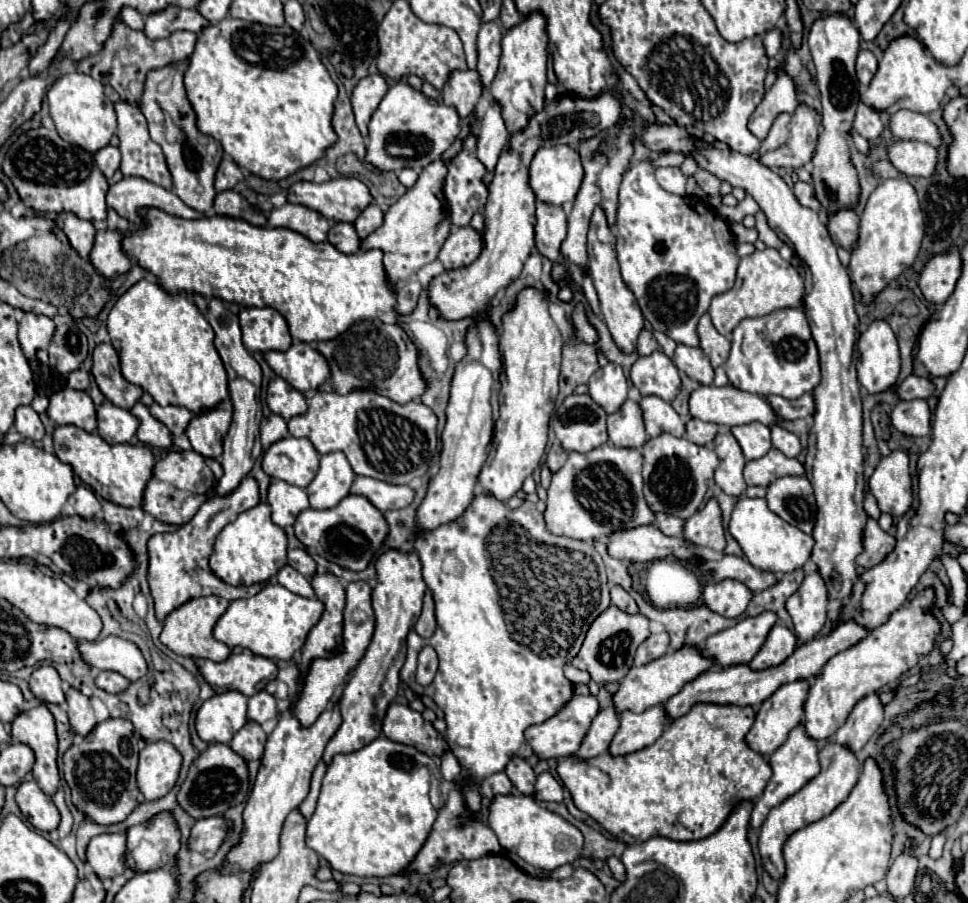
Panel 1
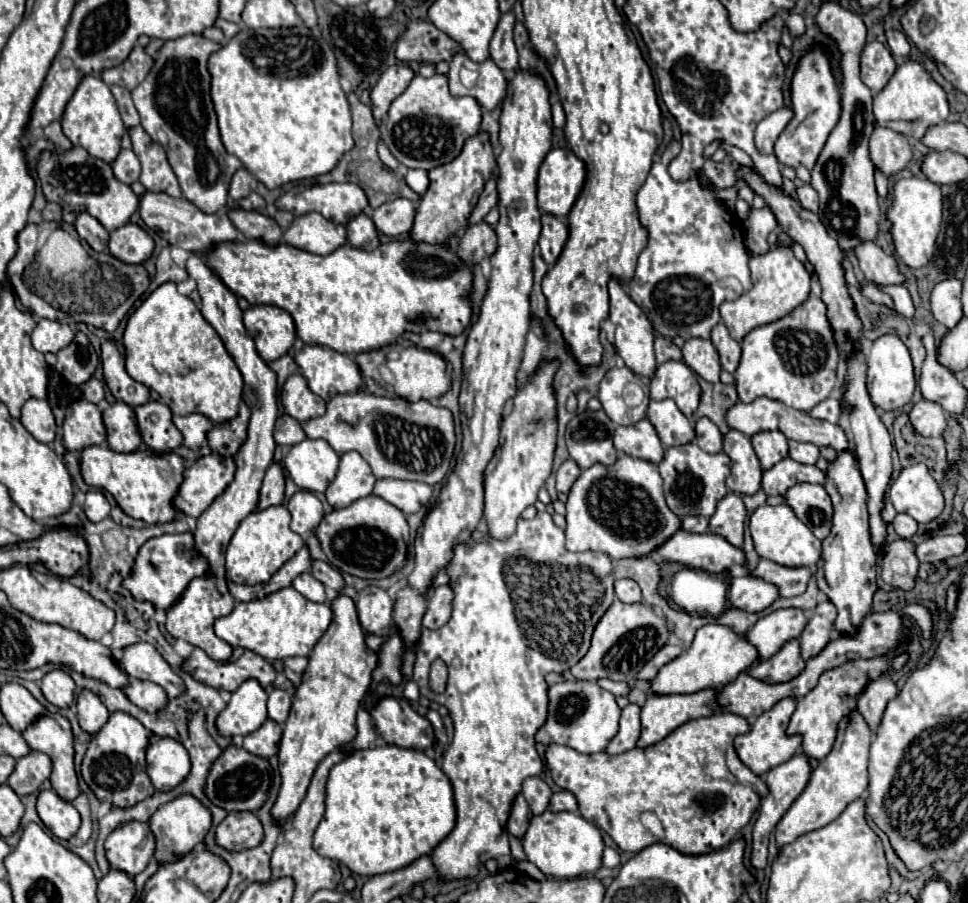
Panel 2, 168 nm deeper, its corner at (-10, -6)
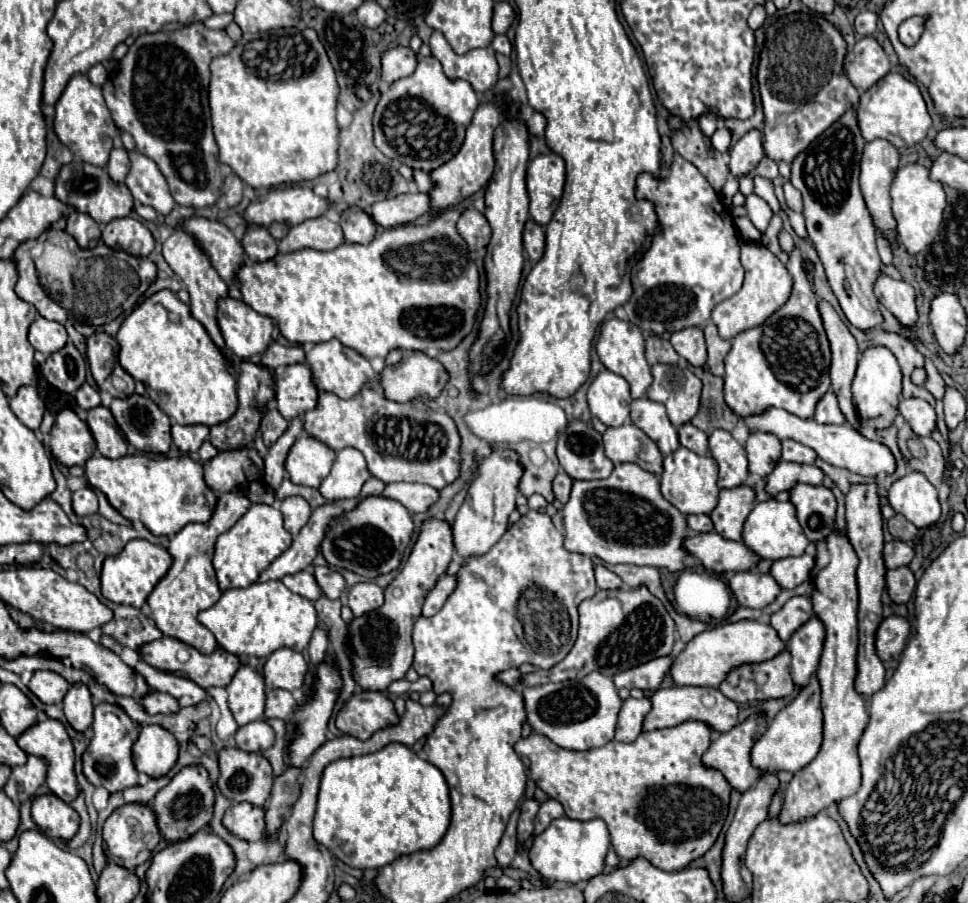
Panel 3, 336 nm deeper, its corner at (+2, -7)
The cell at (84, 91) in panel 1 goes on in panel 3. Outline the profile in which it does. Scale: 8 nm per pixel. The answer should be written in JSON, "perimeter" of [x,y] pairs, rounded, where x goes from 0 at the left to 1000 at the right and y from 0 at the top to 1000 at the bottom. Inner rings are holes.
{"perimeter":[[[76,82],[66,97],[62,111],[58,113],[58,131],[56,131],[56,144],[64,159],[72,164],[72,168],[97,184],[110,184],[112,173],[116,166],[116,153],[122,146],[118,140],[118,133],[112,124],[112,117],[107,115],[103,95],[95,93],[89,82]]]}

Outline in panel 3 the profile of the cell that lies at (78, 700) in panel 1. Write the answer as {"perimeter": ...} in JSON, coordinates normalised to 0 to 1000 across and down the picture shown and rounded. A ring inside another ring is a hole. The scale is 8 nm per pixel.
{"perimeter":[[[74,757],[66,771],[66,793],[79,811],[87,811],[95,802],[95,773],[89,757]]]}

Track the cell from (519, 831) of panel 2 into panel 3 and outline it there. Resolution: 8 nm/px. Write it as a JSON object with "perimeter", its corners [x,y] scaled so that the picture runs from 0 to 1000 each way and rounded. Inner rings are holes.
{"perimeter":[[[535,897],[527,904],[527,908],[523,913],[523,919],[521,919],[521,926],[519,926],[519,930],[517,930],[514,939],[512,939],[514,961],[527,959],[527,955],[533,948],[533,910],[535,910]]]}

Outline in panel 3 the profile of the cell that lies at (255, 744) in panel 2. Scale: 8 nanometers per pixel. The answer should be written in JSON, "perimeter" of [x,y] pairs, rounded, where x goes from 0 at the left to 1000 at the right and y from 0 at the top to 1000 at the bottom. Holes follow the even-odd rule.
{"perimeter":[[[260,797],[244,811],[244,824],[252,833],[271,835],[283,824],[283,808],[275,797]]]}

